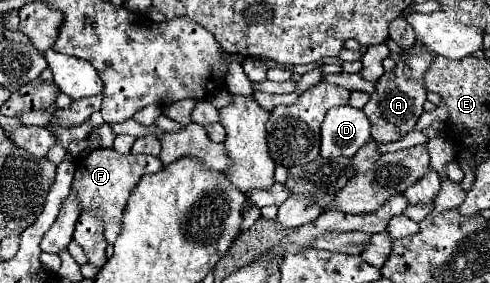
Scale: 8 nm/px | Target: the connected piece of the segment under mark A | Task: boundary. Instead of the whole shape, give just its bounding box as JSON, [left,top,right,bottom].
[363,43,437,143]

